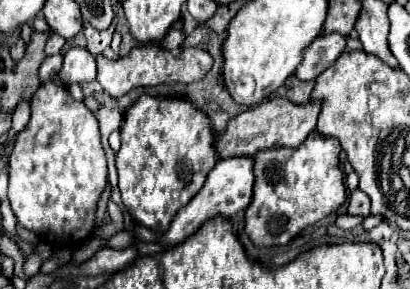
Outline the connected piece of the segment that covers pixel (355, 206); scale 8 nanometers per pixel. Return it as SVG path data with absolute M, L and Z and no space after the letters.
M357 188L353 192L349 192L349 200L347 200L347 214L355 214L355 216L369 216L369 198Z

